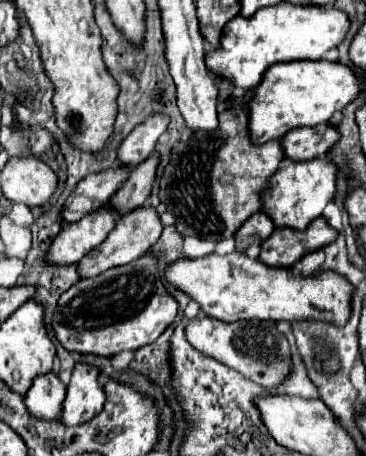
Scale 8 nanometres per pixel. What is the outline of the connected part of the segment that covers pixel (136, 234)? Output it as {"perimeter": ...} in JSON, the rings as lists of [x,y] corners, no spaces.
{"perimeter":[[[150,207],[134,209],[128,215],[120,217],[120,221],[116,221],[116,223],[118,223],[116,229],[112,229],[112,233],[104,239],[104,245],[98,245],[96,249],[92,249],[92,253],[88,253],[86,257],[82,257],[78,261],[80,279],[92,279],[92,277],[98,277],[100,273],[104,273],[112,267],[120,267],[120,265],[128,265],[130,261],[136,261],[138,257],[148,253],[148,249],[158,241],[160,233],[162,233],[160,217]]]}

